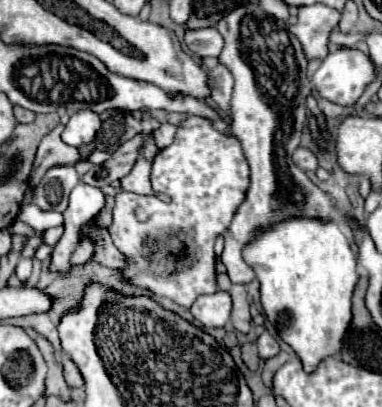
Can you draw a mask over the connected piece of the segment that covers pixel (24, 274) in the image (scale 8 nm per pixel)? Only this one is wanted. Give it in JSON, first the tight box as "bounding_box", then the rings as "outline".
{"bounding_box":[16,258,32,282],"outline":[[[20,258],[18,266],[16,266],[16,274],[18,274],[18,278],[22,282],[26,282],[30,278],[30,274],[32,274],[32,260],[30,258]]]}

